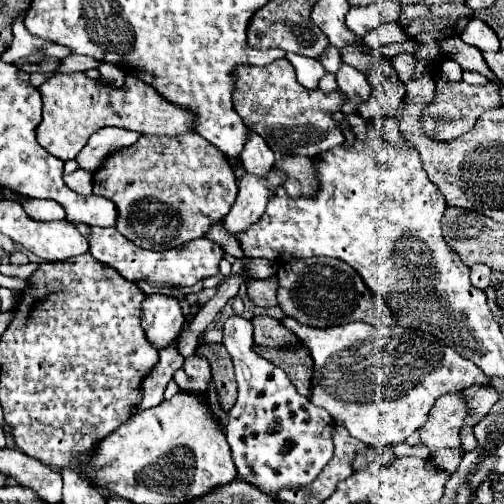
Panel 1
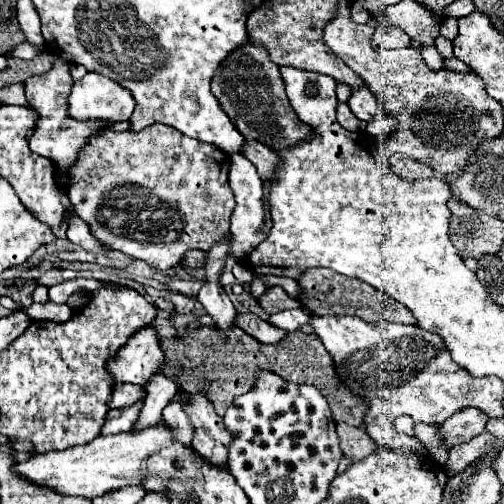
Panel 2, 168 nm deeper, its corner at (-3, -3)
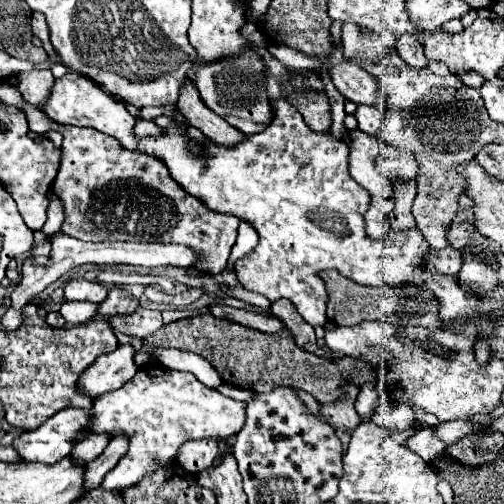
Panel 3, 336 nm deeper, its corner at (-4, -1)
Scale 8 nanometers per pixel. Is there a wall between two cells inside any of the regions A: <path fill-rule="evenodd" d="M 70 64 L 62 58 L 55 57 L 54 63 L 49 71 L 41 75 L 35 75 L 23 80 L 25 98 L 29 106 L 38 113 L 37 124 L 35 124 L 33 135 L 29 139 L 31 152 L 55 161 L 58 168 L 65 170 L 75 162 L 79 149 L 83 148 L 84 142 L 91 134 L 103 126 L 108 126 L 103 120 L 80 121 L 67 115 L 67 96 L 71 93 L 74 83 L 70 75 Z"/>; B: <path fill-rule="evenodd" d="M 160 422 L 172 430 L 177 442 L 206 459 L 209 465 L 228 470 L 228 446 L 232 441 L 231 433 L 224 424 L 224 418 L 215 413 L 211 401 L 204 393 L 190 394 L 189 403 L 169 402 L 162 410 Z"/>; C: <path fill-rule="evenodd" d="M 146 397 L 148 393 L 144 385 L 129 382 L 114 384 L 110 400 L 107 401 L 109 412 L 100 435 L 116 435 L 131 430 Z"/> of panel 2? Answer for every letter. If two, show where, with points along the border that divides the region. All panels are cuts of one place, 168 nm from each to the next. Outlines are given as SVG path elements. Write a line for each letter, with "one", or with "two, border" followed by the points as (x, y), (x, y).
A: one
B: two, border (182, 404), (182, 409), (193, 425), (191, 442), (195, 451)
C: two, border (141, 404), (136, 403), (127, 408), (112, 408), (109, 410)

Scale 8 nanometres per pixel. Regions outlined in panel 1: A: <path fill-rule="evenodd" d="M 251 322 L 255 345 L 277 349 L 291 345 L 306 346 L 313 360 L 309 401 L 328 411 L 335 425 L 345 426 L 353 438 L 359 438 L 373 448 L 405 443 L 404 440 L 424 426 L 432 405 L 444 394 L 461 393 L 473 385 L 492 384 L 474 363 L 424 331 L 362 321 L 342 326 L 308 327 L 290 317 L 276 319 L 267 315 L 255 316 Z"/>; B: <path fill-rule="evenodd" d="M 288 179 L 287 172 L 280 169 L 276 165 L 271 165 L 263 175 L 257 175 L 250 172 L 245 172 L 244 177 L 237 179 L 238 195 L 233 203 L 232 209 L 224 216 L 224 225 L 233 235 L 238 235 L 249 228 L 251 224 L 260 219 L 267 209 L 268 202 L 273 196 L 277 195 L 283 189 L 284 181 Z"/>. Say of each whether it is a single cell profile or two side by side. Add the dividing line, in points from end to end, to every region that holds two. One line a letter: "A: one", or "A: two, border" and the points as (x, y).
A: two, border (280, 318), (280, 321), (303, 344)
B: one

